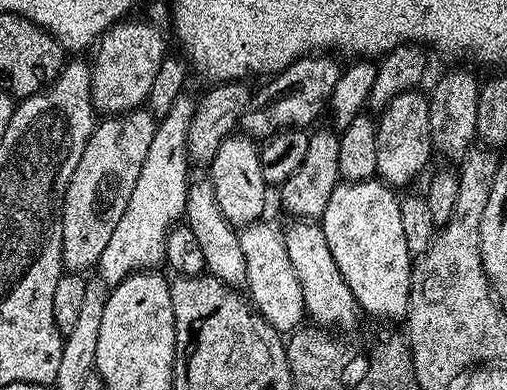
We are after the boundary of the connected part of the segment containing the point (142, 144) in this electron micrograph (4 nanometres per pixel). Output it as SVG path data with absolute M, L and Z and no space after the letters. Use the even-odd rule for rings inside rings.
M145 107L133 108L131 112L120 112L109 116L95 127L90 141L72 170L72 182L64 194L62 207L62 267L66 272L86 274L97 265L104 246L112 238L112 230L120 223L128 198L140 178L140 166L148 158L148 146L156 127L156 117Z

